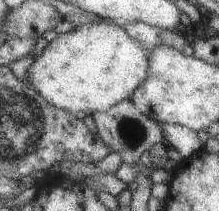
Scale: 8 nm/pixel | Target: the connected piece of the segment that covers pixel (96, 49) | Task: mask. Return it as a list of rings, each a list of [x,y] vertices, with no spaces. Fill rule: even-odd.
[[[104,19],[103,22],[74,26],[73,29],[48,43],[43,52],[29,68],[29,83],[49,104],[73,114],[84,112],[105,112],[125,99],[131,99],[133,92],[149,78],[149,52],[139,41],[131,38],[124,27]]]

